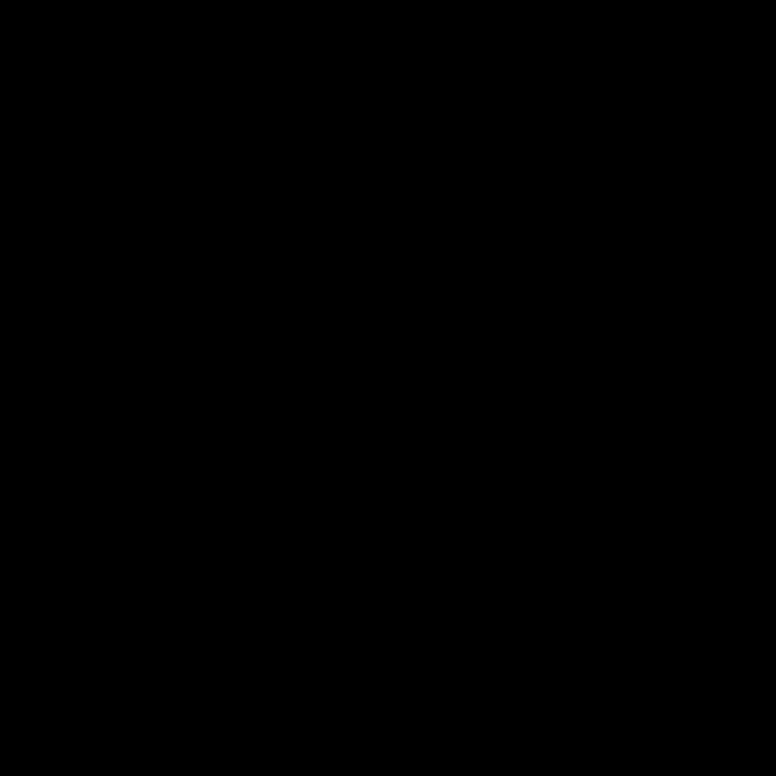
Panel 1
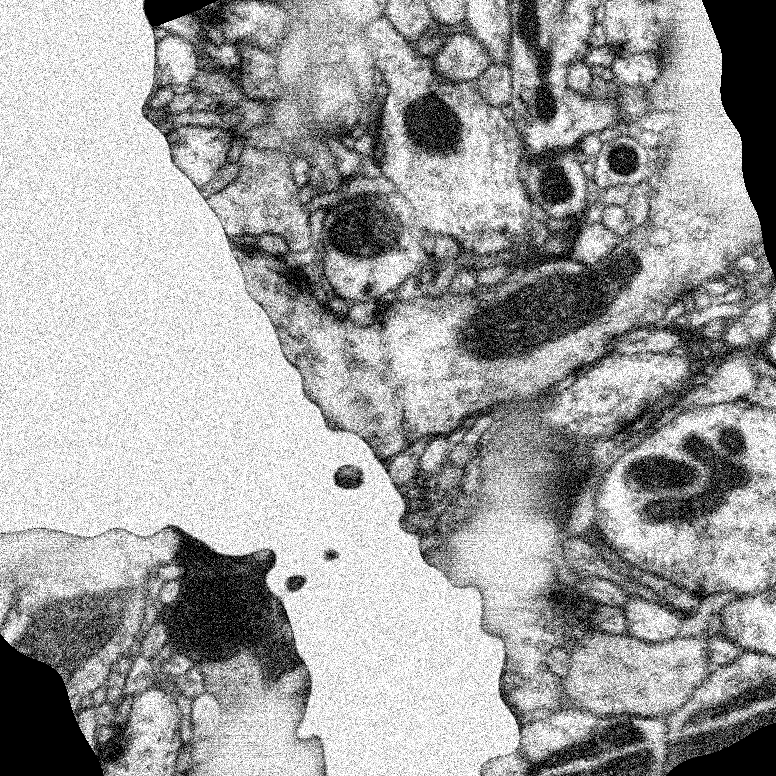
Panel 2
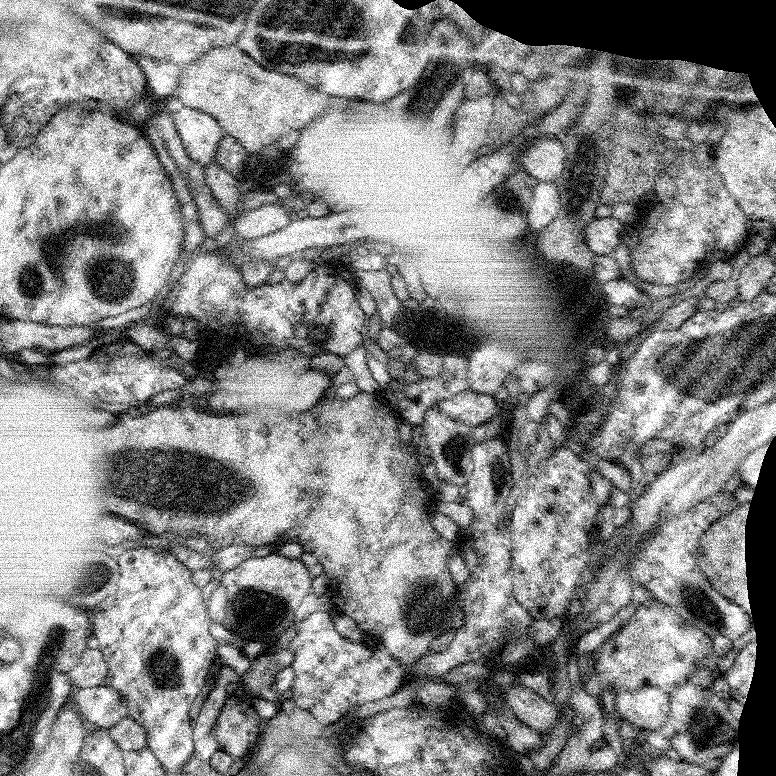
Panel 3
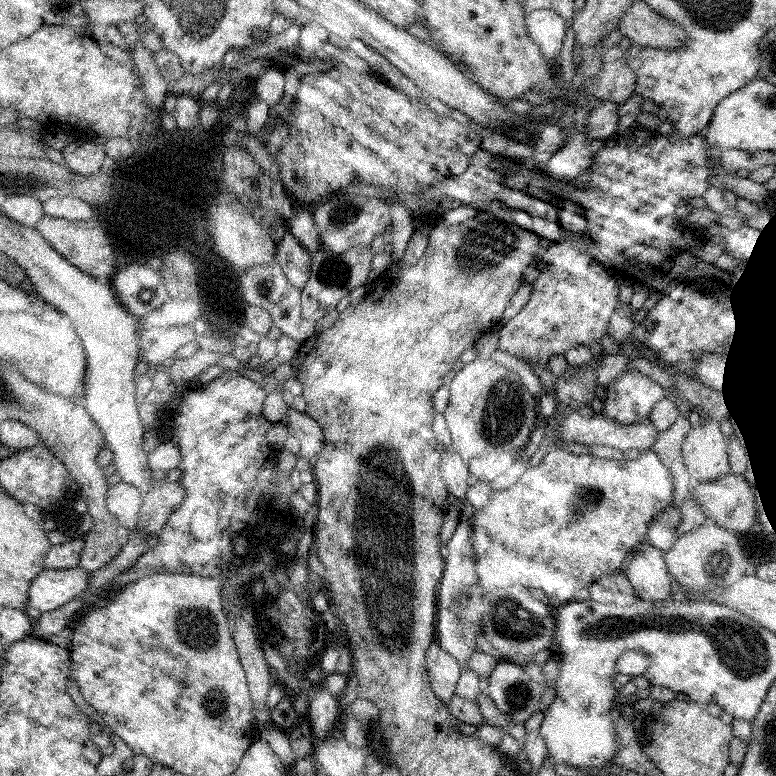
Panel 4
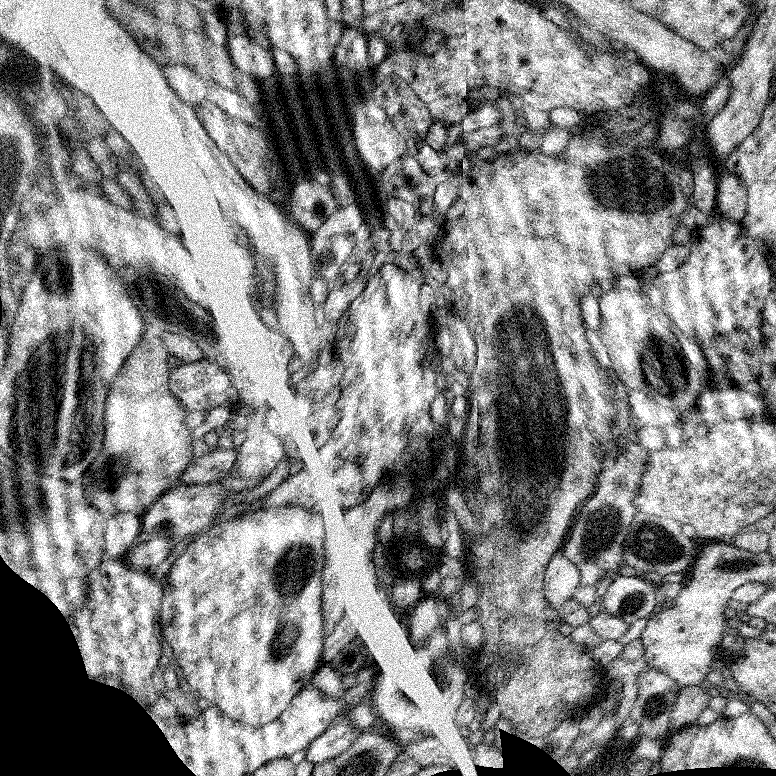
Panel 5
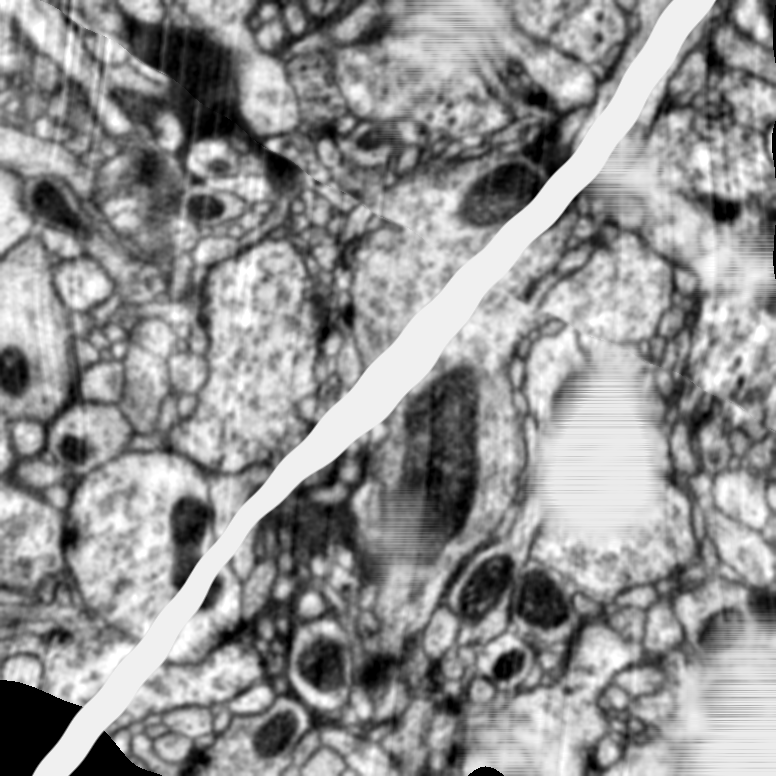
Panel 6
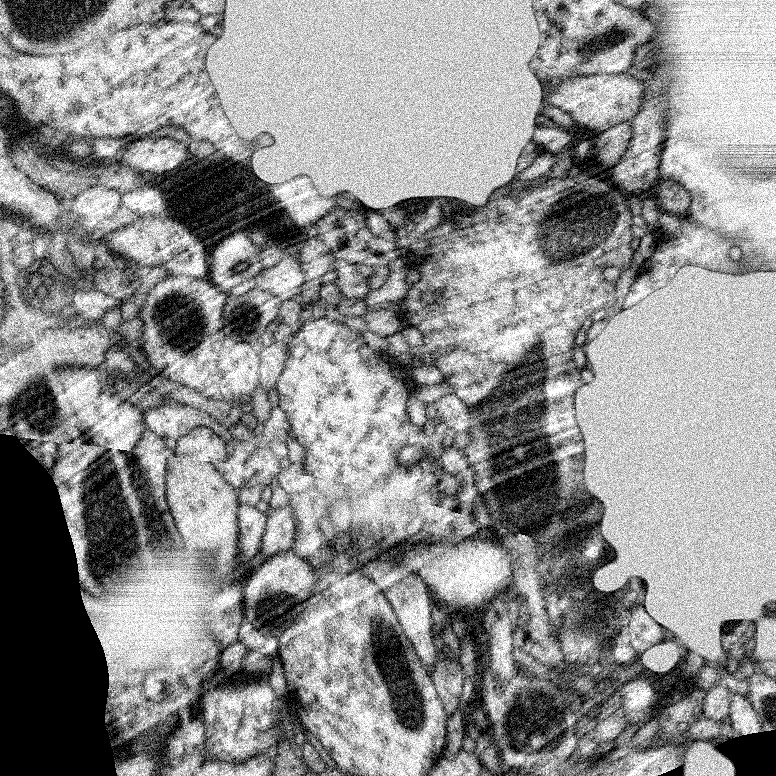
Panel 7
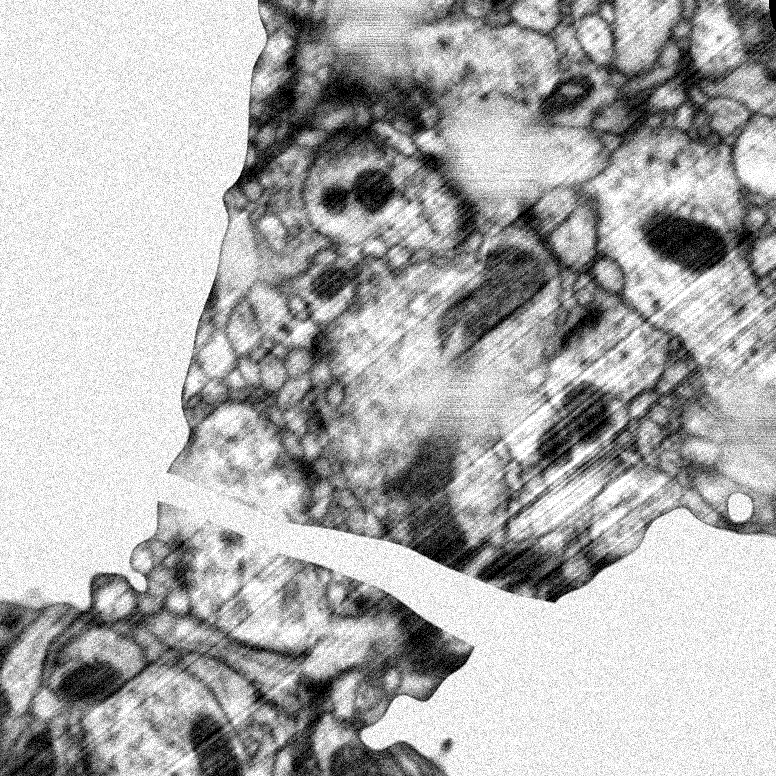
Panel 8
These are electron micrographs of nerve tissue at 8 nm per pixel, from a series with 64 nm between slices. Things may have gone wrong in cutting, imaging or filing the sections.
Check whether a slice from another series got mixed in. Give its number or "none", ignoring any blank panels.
none

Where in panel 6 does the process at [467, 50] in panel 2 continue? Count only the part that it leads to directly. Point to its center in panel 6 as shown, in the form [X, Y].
[665, 629]

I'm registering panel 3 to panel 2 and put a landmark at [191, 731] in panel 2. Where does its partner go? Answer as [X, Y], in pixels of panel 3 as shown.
[629, 230]

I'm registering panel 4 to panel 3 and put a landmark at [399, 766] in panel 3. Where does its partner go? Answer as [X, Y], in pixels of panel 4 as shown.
[648, 222]

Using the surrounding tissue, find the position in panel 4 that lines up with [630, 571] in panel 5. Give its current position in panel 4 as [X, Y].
[504, 655]

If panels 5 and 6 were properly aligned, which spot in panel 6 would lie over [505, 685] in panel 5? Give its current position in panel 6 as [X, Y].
[385, 724]

